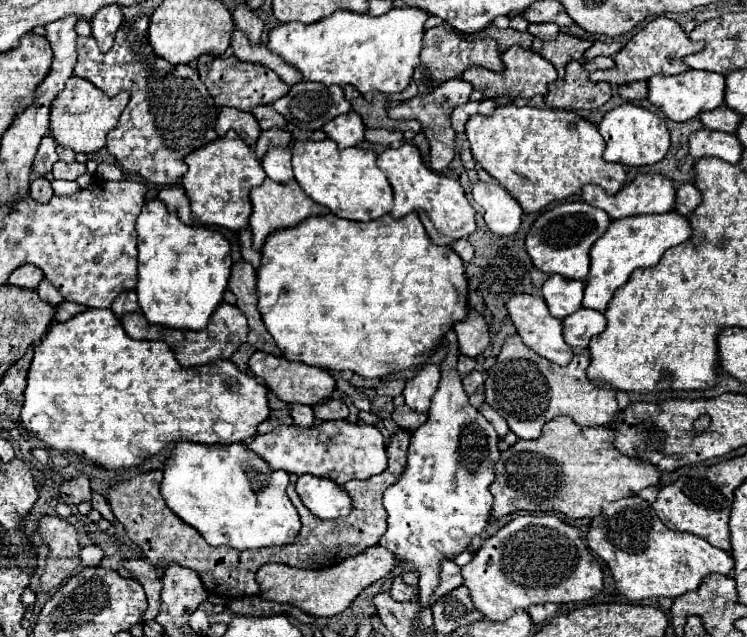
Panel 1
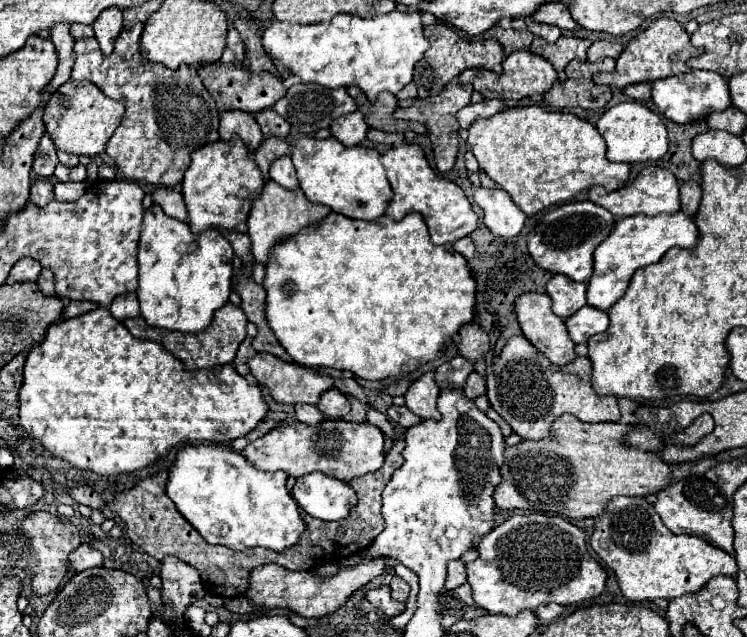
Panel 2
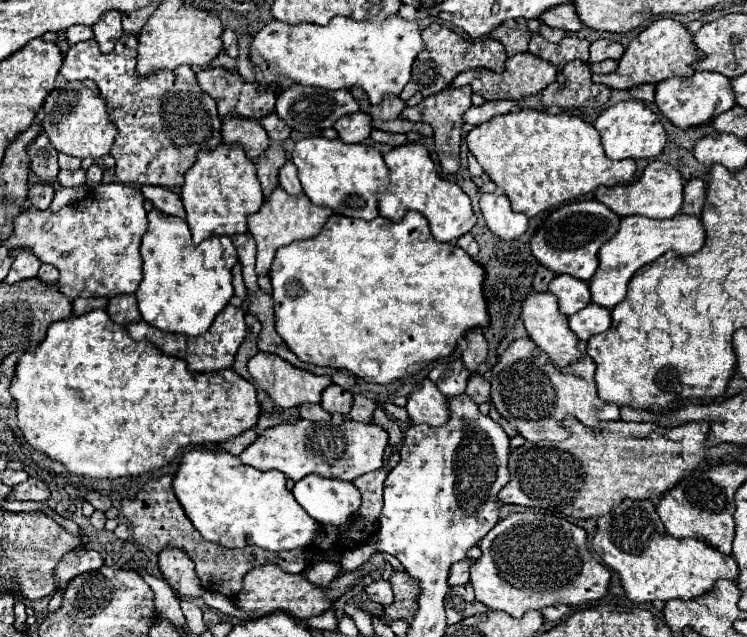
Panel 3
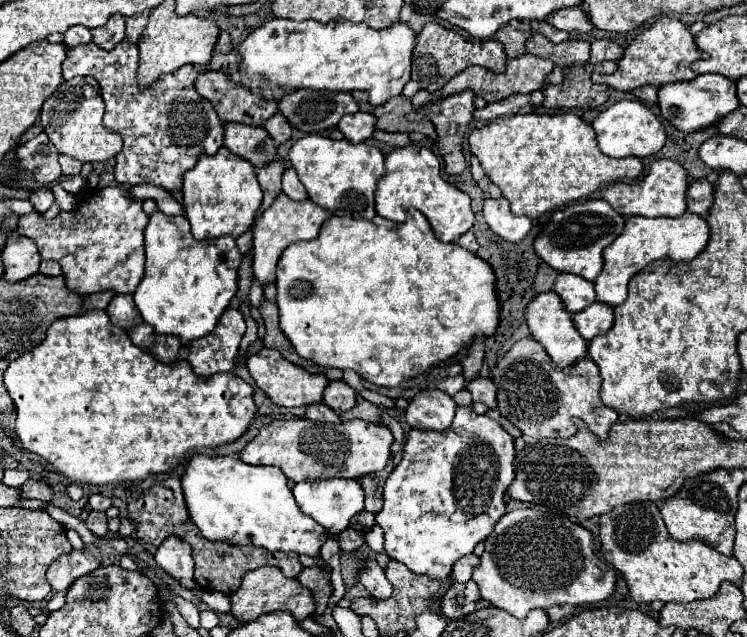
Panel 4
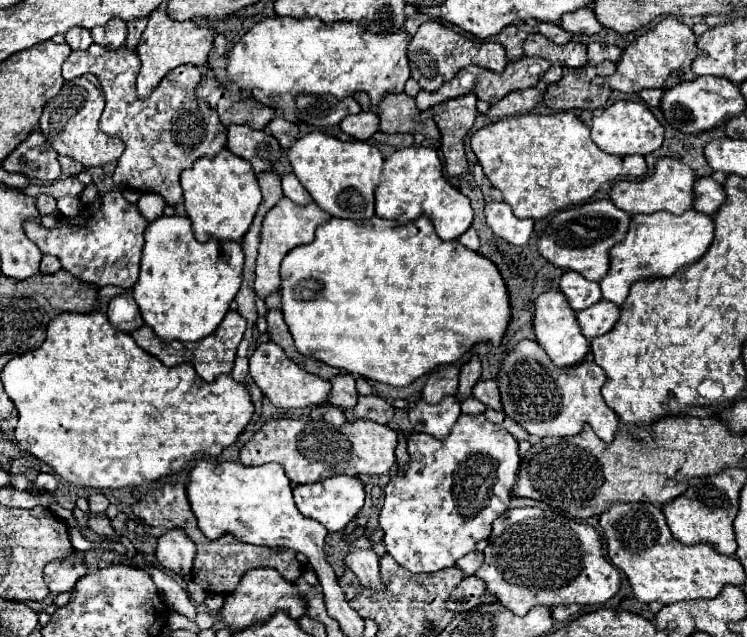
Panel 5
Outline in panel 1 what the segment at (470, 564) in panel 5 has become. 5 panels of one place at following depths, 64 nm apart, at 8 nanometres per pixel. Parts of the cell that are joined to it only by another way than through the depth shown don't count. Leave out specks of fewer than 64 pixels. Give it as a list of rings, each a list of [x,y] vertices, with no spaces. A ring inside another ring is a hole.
[[[444,560],[444,568],[440,572],[440,584],[438,584],[436,592],[432,594],[432,604],[436,602],[436,598],[448,594],[450,590],[454,590],[454,588],[458,588],[462,584],[464,584],[464,578],[460,574],[460,566],[456,562],[452,562],[452,560]]]

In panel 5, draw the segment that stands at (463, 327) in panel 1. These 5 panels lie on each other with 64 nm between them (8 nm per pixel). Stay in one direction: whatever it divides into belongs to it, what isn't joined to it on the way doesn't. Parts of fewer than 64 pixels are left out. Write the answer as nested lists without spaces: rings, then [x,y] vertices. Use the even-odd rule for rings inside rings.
[[[472,358],[468,364],[464,364],[460,368],[460,386],[458,386],[458,392],[456,392],[456,398],[460,402],[472,396],[472,388],[478,382],[480,372],[482,372],[482,368],[480,368],[480,360],[478,358]]]

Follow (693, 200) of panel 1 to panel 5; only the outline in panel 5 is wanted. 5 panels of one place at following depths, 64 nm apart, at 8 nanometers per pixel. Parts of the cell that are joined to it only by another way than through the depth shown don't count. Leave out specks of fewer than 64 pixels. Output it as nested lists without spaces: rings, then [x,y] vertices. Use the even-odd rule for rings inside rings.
[[[712,176],[696,180],[696,204],[694,204],[694,210],[700,210],[700,212],[712,216],[714,212],[718,212],[718,208],[724,202],[726,202],[724,186],[718,184]]]

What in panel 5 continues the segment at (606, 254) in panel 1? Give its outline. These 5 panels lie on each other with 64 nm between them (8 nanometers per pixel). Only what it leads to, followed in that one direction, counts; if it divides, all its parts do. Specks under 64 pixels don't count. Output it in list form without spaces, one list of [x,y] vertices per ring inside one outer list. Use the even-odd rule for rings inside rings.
[[[688,210],[680,216],[668,212],[632,216],[626,240],[620,242],[620,246],[616,246],[614,252],[610,252],[610,270],[600,280],[604,300],[610,300],[620,306],[626,300],[628,290],[634,282],[654,280],[660,276],[668,278],[678,268],[698,262],[710,248],[712,238],[714,238],[714,220],[712,216],[698,210]]]

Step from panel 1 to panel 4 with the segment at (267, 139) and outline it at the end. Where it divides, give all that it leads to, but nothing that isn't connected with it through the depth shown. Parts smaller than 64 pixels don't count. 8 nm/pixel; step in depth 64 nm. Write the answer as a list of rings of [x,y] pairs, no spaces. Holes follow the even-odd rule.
[[[272,162],[264,168],[258,170],[258,182],[260,182],[260,188],[264,192],[264,200],[262,200],[262,206],[260,206],[260,214],[264,210],[268,210],[272,206],[272,202],[276,200],[276,196],[282,192],[280,188],[280,178],[282,178],[282,172],[284,172],[284,166],[282,162]]]

